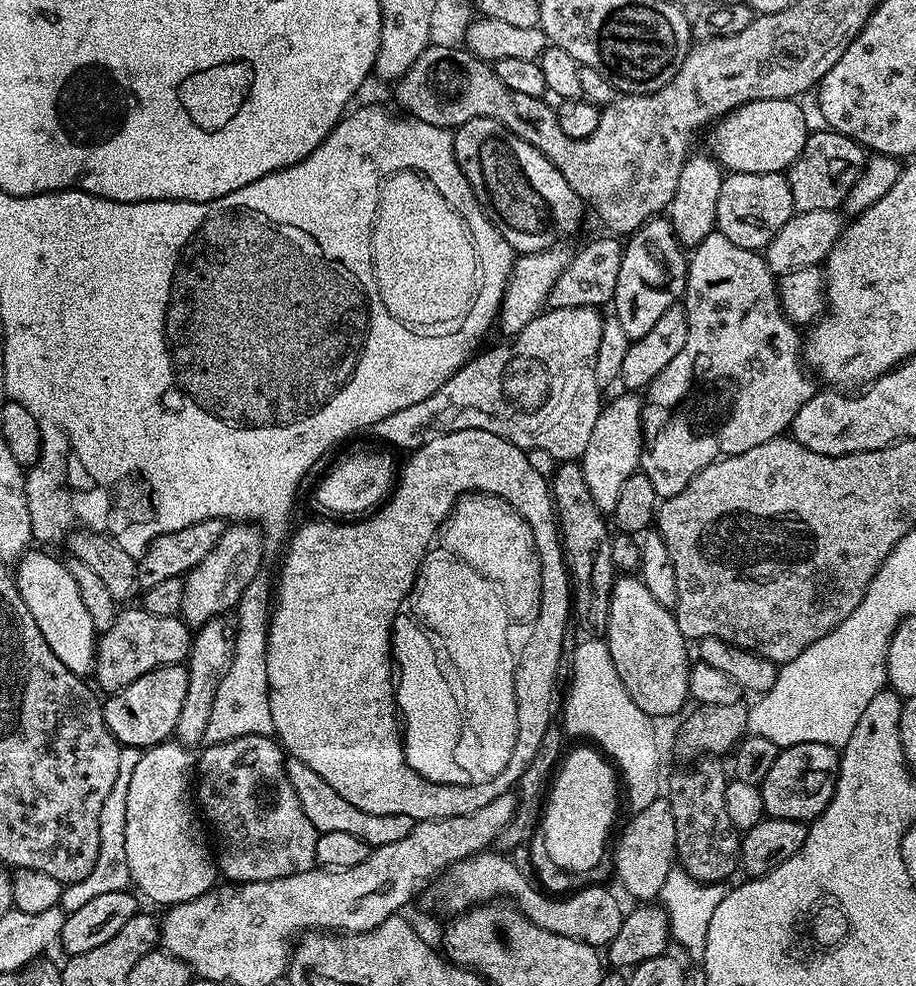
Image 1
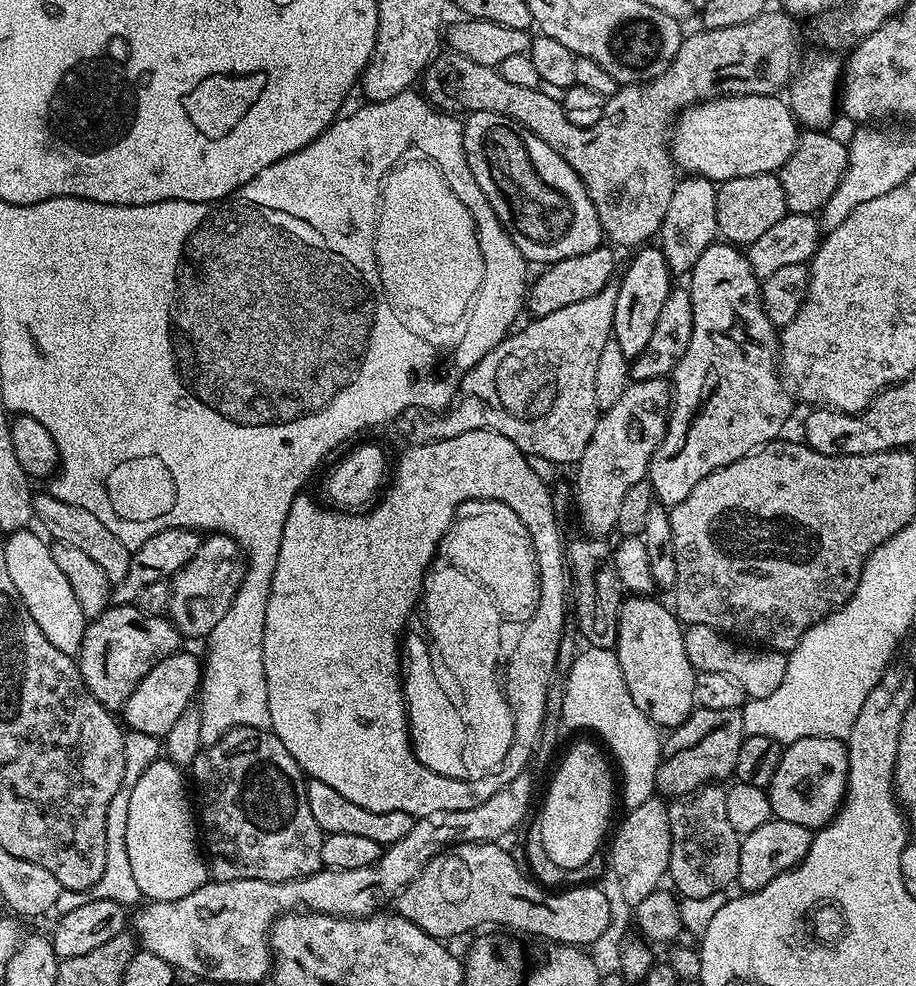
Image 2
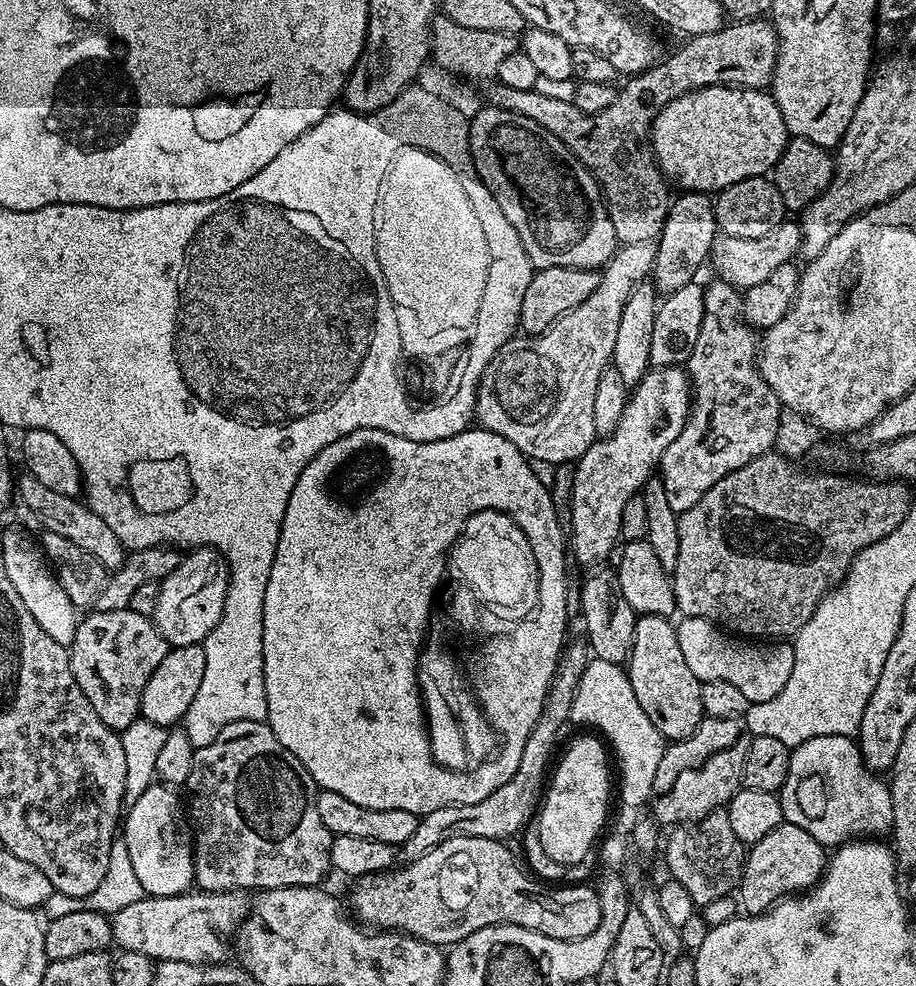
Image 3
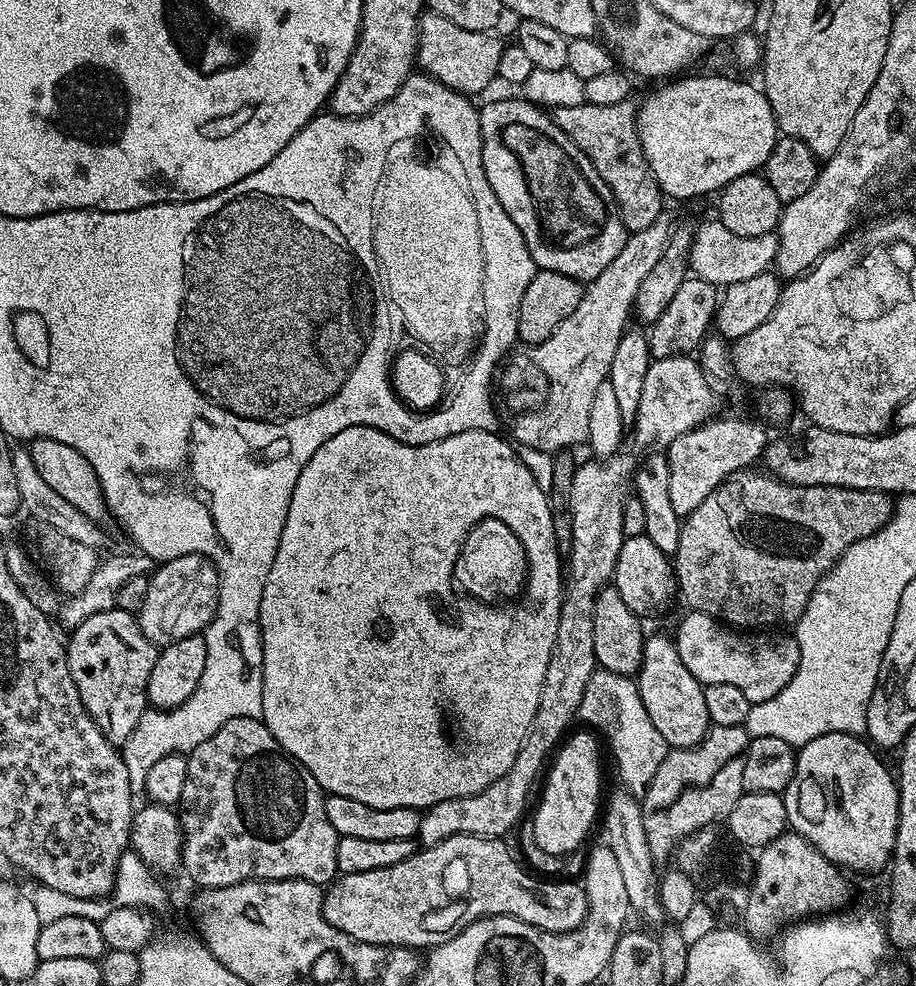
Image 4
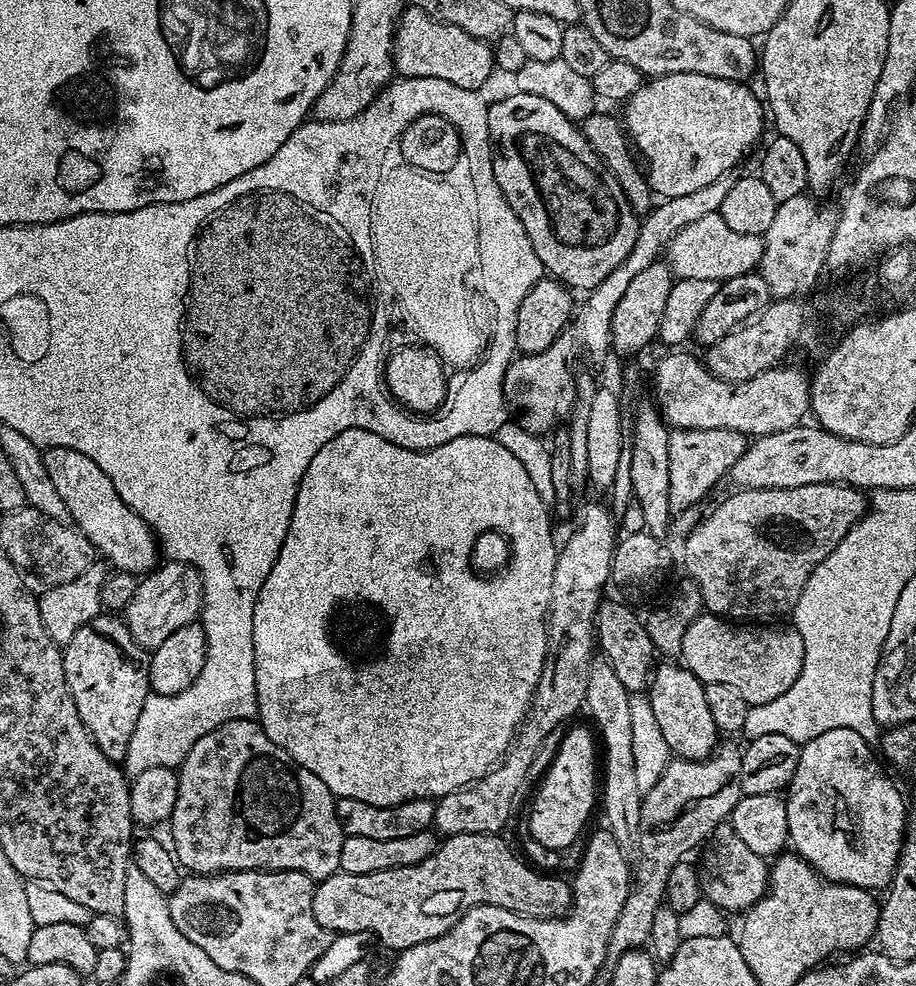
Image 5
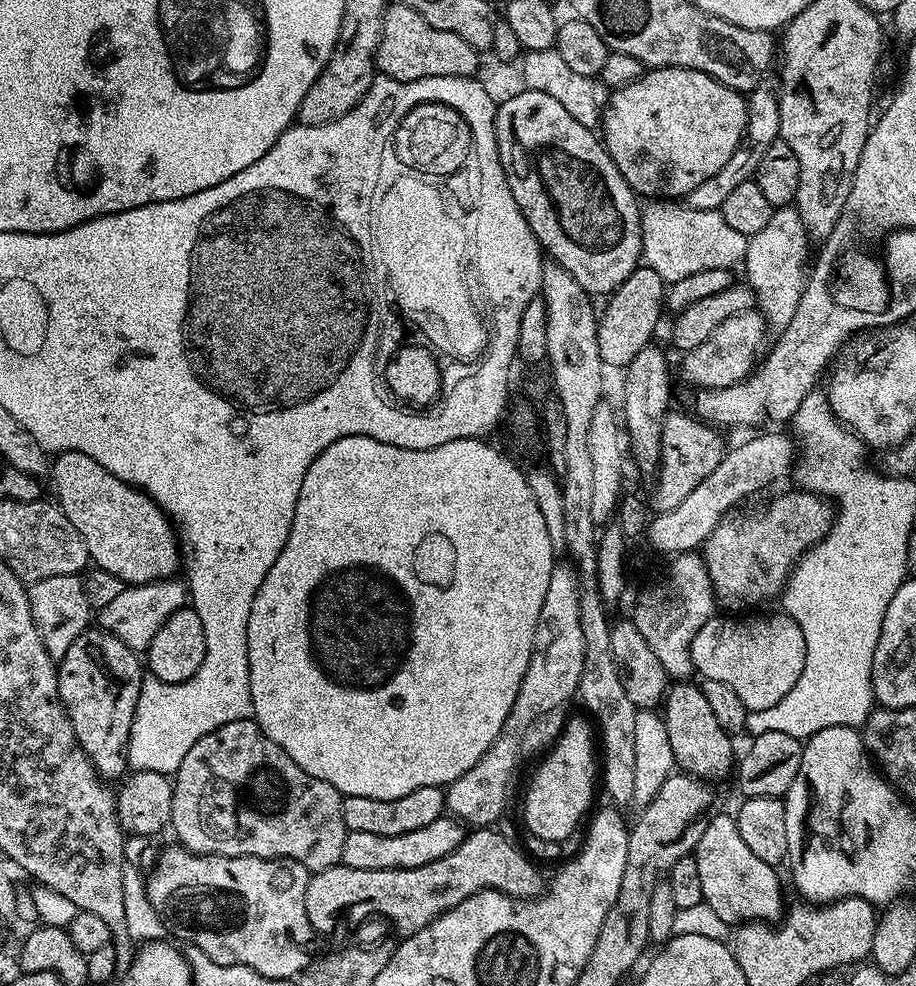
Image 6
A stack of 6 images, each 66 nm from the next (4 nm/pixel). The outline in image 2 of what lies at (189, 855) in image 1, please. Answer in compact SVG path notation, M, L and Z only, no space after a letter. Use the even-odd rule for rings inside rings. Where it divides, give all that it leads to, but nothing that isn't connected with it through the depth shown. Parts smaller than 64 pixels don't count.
M157 758L150 766L146 766L146 770L142 770L142 778L138 778L134 790L130 790L130 806L126 810L126 854L130 854L130 866L135 880L138 881L140 895L148 902L170 902L186 898L186 894L194 894L194 890L198 890L210 880L210 869L202 851L201 841L200 844L196 841L198 816L190 799L185 773L183 776L180 772L183 772L181 767L173 764L171 760Z

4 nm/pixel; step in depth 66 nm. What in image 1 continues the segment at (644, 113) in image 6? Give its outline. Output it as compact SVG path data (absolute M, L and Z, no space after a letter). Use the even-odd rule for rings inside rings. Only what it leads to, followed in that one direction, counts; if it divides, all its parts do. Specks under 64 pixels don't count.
M795 99L791 100L751 100L739 108L733 108L727 116L711 125L712 137L708 144L711 155L721 169L728 172L745 172L746 174L766 174L767 172L784 172L795 162L798 154L802 154L802 146L806 146L810 135L808 120L799 108Z

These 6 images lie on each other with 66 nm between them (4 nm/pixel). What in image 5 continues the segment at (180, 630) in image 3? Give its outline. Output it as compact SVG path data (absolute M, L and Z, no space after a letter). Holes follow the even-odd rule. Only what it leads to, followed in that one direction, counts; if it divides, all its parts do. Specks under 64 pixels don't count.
M164 562L137 583L134 598L130 598L124 607L122 619L134 642L145 650L151 650L162 646L174 630L182 630L182 626L193 623L201 615L203 607L204 587L200 571L190 564Z

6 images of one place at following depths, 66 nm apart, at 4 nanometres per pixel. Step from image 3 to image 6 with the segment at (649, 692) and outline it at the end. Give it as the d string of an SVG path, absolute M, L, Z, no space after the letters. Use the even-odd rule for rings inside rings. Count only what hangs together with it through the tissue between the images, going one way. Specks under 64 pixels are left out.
M692 682L673 683L662 701L662 715L670 738L670 750L674 750L676 763L685 773L697 778L712 778L708 776L722 776L731 768L733 771L733 737L718 726L718 718L714 718L706 703L703 687L696 685L695 688Z

